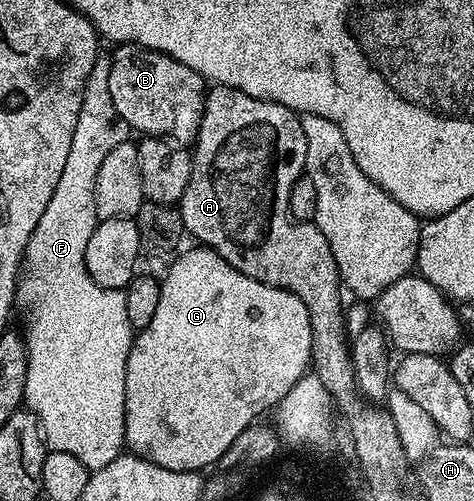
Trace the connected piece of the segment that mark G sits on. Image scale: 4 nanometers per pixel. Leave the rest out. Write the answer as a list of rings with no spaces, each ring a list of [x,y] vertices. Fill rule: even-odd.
[[[201,244],[195,245],[195,250],[186,250],[166,270],[166,275],[161,275],[162,291],[160,304],[152,315],[149,324],[134,335],[134,342],[128,352],[128,368],[126,369],[126,441],[129,453],[138,458],[148,460],[160,468],[169,470],[205,471],[205,466],[218,464],[221,457],[228,451],[229,446],[245,429],[254,425],[258,417],[265,410],[273,411],[282,398],[307,373],[312,362],[314,341],[312,328],[308,320],[308,308],[295,294],[281,290],[275,286],[264,284],[252,276],[244,276],[232,264],[228,264],[217,252]]]

